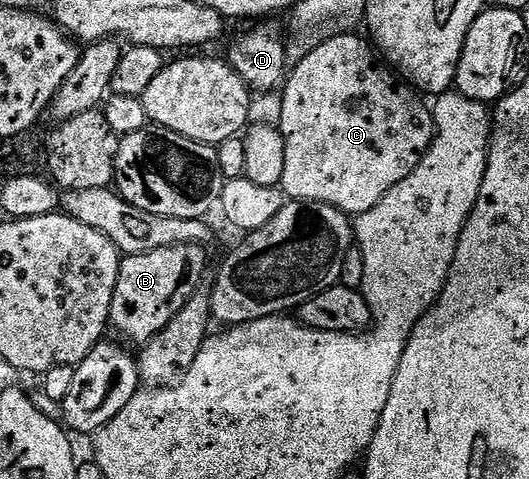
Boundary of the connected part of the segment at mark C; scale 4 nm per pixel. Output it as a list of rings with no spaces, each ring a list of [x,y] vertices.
[[[351,31],[340,32],[338,35],[328,36],[320,40],[313,49],[309,50],[303,59],[288,72],[287,80],[281,90],[283,97],[281,119],[278,123],[278,131],[284,137],[285,143],[285,171],[281,184],[284,194],[292,201],[312,201],[313,203],[325,203],[329,207],[337,207],[342,213],[358,215],[369,211],[369,207],[377,207],[381,199],[401,179],[405,179],[421,163],[421,159],[427,154],[431,146],[431,140],[435,138],[435,121],[431,118],[431,109],[422,96],[416,90],[408,87],[380,58],[373,48],[370,40],[362,41],[354,37]]]

